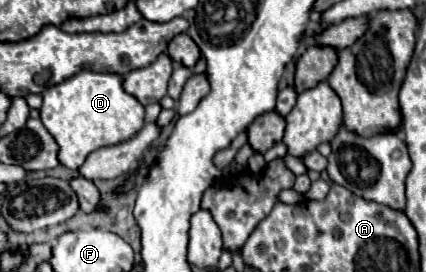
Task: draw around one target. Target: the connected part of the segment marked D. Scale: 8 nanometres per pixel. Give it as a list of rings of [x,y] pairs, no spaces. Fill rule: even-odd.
[[[82,70],[72,78],[50,86],[42,98],[40,120],[60,148],[60,164],[70,170],[78,170],[90,152],[102,146],[126,142],[144,126],[144,106],[124,92],[122,78],[118,74]]]

